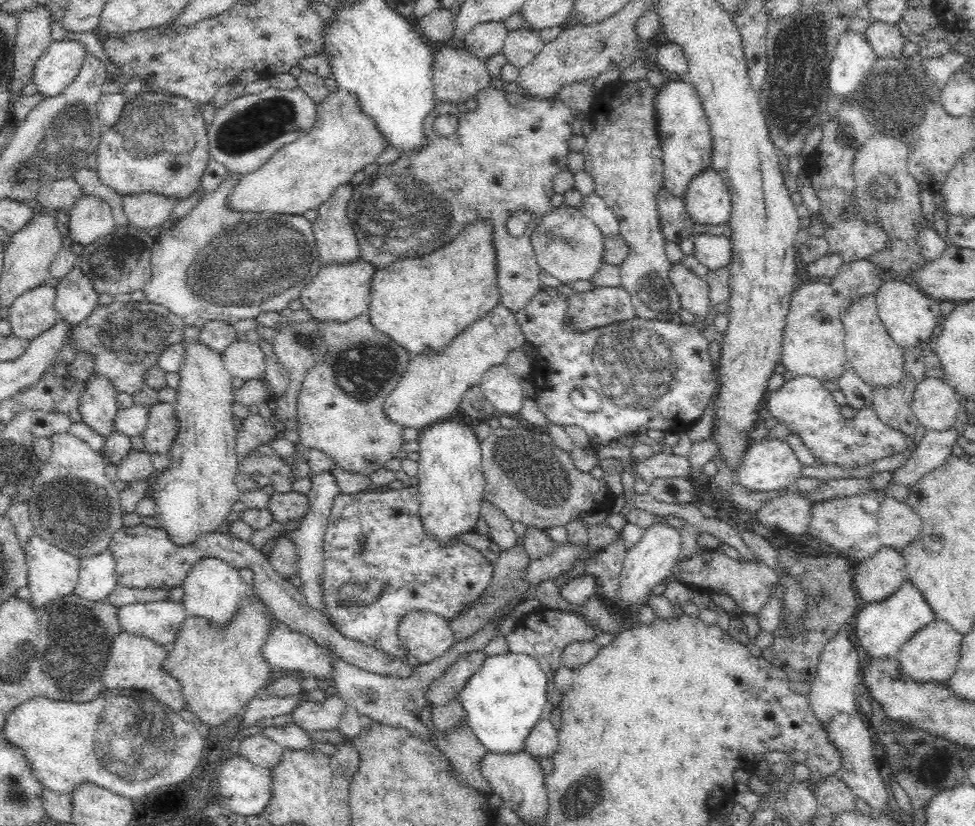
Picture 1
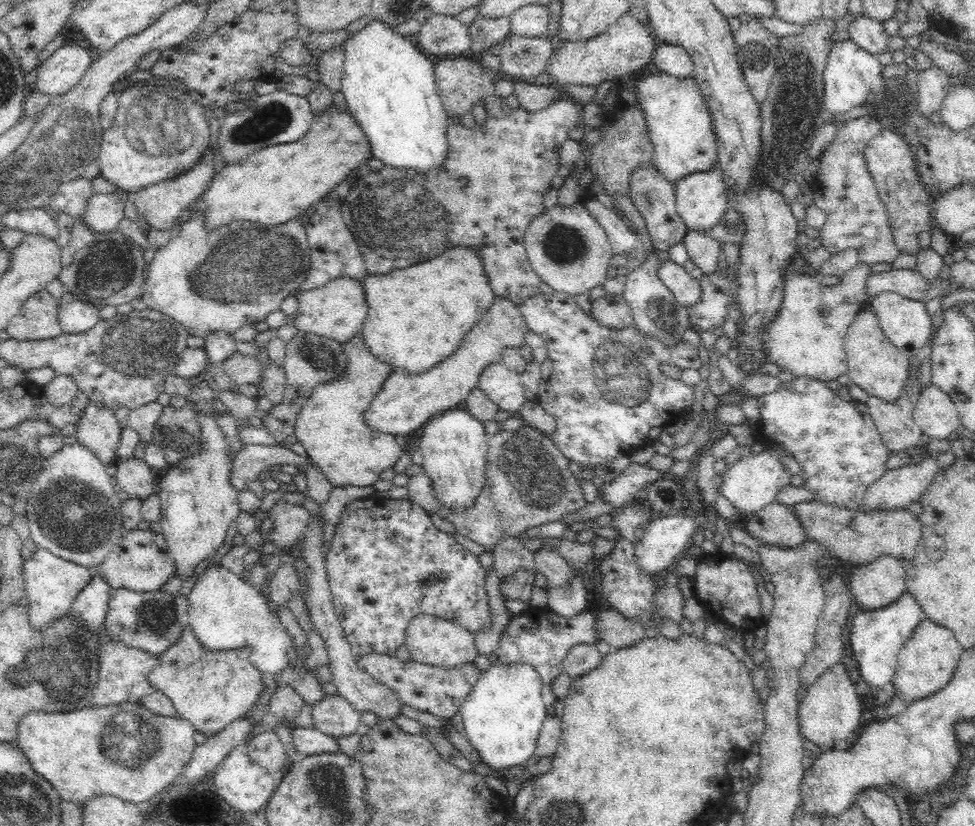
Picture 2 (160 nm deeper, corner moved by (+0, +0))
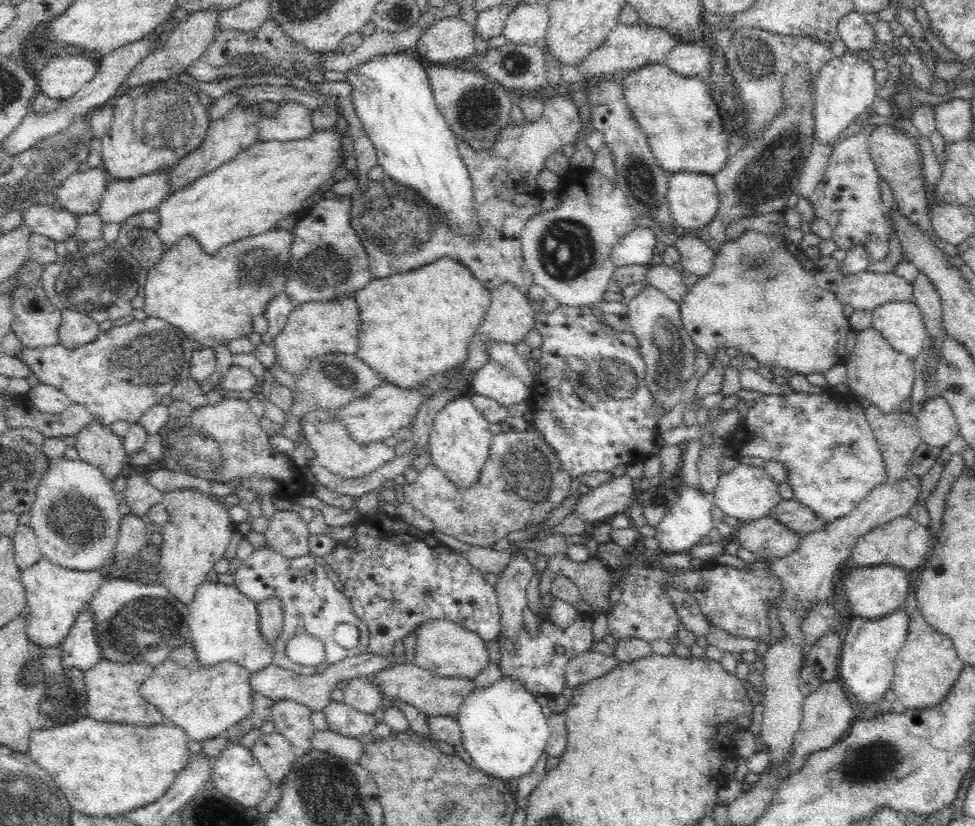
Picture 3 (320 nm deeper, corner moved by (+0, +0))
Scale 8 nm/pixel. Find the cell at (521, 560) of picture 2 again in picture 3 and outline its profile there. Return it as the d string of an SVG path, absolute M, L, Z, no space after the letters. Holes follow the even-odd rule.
M521 553L511 558L504 572L495 576L501 632L509 640L516 640L518 630L522 628L522 611L527 606L527 588L534 572L535 566Z

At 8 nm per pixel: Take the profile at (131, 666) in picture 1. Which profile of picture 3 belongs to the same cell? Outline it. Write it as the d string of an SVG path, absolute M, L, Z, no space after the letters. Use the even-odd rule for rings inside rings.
M102 659L92 668L83 672L83 679L88 693L88 716L98 722L117 722L152 726L166 722L163 714L153 705L146 702L139 693L140 686L152 674L153 666L145 662L132 661L128 664Z

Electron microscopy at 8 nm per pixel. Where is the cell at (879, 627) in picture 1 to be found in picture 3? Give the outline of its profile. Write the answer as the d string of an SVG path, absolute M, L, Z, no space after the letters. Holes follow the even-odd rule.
M904 608L878 620L855 617L850 622L842 645L838 678L841 678L840 681L848 688L848 692L858 700L858 704L866 706L876 703L890 689L897 654L904 646L908 625L908 613Z

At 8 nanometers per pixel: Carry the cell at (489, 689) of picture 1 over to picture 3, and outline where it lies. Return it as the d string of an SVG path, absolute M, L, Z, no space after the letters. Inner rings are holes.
M503 676L490 687L474 689L464 698L455 719L462 733L461 744L470 754L474 766L501 781L526 776L534 770L538 758L545 754L544 748L550 736L547 717L542 713L542 706L536 702L535 697L536 695L532 694L523 682L511 676Z

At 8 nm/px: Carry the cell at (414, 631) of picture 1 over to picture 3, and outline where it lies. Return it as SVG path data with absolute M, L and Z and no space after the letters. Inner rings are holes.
M428 620L416 630L415 663L419 668L444 678L474 678L490 663L485 640L449 620Z

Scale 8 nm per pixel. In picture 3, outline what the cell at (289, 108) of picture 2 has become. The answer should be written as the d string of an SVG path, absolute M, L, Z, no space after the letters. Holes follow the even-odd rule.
M292 101L278 103L278 112L272 118L263 115L259 121L258 140L297 141L304 140L315 131L312 110Z

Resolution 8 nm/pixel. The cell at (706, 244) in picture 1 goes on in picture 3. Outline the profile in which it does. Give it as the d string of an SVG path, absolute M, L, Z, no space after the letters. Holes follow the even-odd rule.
M686 232L678 236L674 246L680 253L683 270L699 277L711 272L715 252L702 239Z

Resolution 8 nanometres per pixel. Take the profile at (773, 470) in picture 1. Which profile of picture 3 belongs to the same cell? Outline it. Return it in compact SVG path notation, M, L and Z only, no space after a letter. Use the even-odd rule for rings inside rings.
M738 463L730 472L720 475L716 490L709 497L725 516L734 517L739 523L754 521L766 517L782 500L778 485L770 479L764 468Z

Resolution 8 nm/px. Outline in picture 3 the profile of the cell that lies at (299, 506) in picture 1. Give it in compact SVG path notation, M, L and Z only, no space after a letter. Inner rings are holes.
M292 509L276 510L269 521L268 529L263 534L268 548L285 558L309 555L311 535L297 512Z

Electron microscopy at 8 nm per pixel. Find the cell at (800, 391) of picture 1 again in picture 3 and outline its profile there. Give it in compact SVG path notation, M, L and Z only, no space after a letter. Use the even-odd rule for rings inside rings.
M832 389L820 394L794 391L790 394L762 395L752 407L748 407L746 416L740 422L744 423L748 437L737 436L736 432L730 431L724 440L724 447L722 444L714 447L710 445L702 447L700 451L697 462L699 488L709 496L716 490L721 475L718 469L720 462L724 458L736 458L743 453L783 464L788 471L787 482L793 490L793 498L811 508L824 523L848 516L876 485L887 480L884 459L868 424L865 409L853 395L843 395Z

